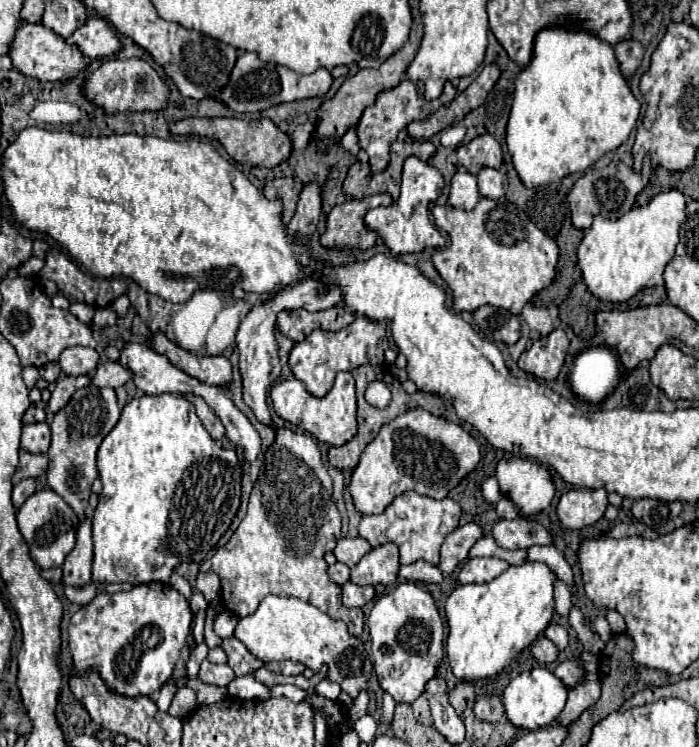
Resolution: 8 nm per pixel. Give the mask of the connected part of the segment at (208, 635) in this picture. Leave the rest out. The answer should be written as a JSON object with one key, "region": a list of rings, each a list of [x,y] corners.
{"region":[[[207,613],[207,617],[205,617],[205,643],[209,645],[209,649],[221,645],[221,637],[217,637],[213,631],[213,615],[211,613]]]}

